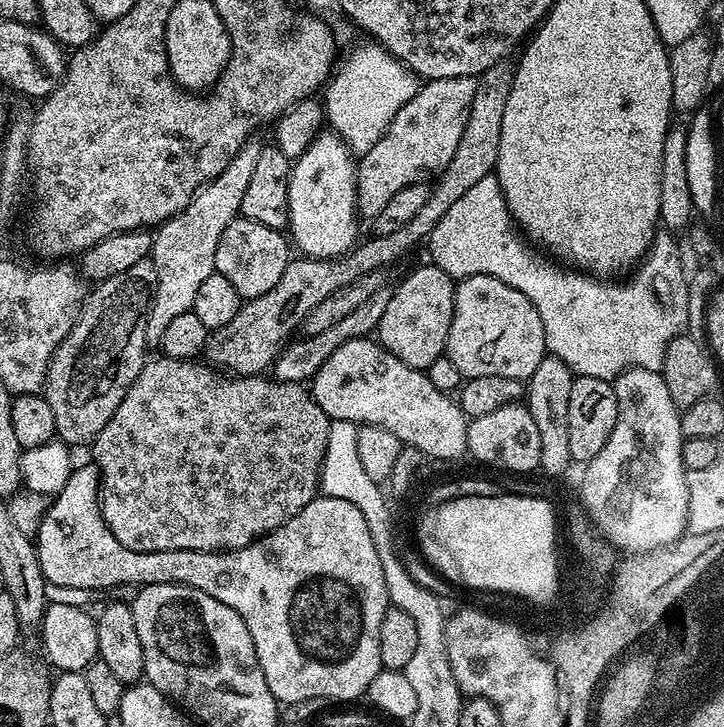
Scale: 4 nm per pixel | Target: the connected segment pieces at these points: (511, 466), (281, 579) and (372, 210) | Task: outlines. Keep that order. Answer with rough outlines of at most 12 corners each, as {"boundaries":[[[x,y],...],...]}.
{"boundaries":[[[523,403],[468,425],[468,452],[508,474],[536,472],[542,442]],[[73,467],[49,585],[185,584],[246,622],[281,705],[356,700],[390,601],[354,502],[245,548],[135,552]],[[475,76],[427,81],[359,157],[356,210],[448,167]]]}

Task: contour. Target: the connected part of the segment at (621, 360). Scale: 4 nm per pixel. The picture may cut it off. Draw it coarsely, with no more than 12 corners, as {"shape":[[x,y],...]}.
{"shape":[[493,174],[428,237],[453,280],[498,278],[573,374],[660,372],[686,329],[669,229],[628,284],[543,260]]}

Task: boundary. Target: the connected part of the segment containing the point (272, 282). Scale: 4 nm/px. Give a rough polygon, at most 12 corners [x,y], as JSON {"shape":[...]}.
{"shape":[[237,218],[216,271],[242,298],[266,294],[290,259],[281,229]]}

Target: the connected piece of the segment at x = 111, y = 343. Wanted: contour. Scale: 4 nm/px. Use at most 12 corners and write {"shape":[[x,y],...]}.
{"shape":[[156,271],[87,293],[42,395],[56,436],[95,441],[144,369]]}

